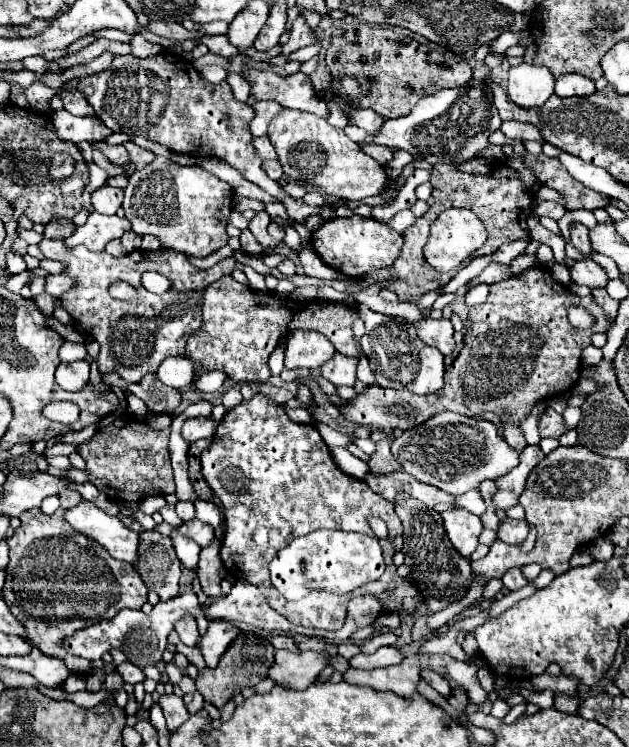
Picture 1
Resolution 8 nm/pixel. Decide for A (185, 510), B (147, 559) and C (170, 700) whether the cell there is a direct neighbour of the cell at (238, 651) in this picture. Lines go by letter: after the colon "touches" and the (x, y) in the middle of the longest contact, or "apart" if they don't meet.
A: apart
B: apart
C: apart

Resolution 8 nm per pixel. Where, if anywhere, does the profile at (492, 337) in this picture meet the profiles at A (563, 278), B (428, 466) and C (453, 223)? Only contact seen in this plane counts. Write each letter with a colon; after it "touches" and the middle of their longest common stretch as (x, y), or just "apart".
A: touches (555, 280)
B: touches (437, 413)
C: apart

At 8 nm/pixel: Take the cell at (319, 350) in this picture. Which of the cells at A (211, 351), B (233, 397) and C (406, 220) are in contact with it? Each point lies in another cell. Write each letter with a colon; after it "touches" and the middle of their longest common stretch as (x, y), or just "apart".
A: touches (314, 331)
B: apart
C: apart

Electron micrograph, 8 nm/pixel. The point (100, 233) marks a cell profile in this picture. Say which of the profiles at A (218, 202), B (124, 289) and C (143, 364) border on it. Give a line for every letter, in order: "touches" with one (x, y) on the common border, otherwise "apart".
A: touches (128, 220)
B: apart
C: touches (82, 244)

